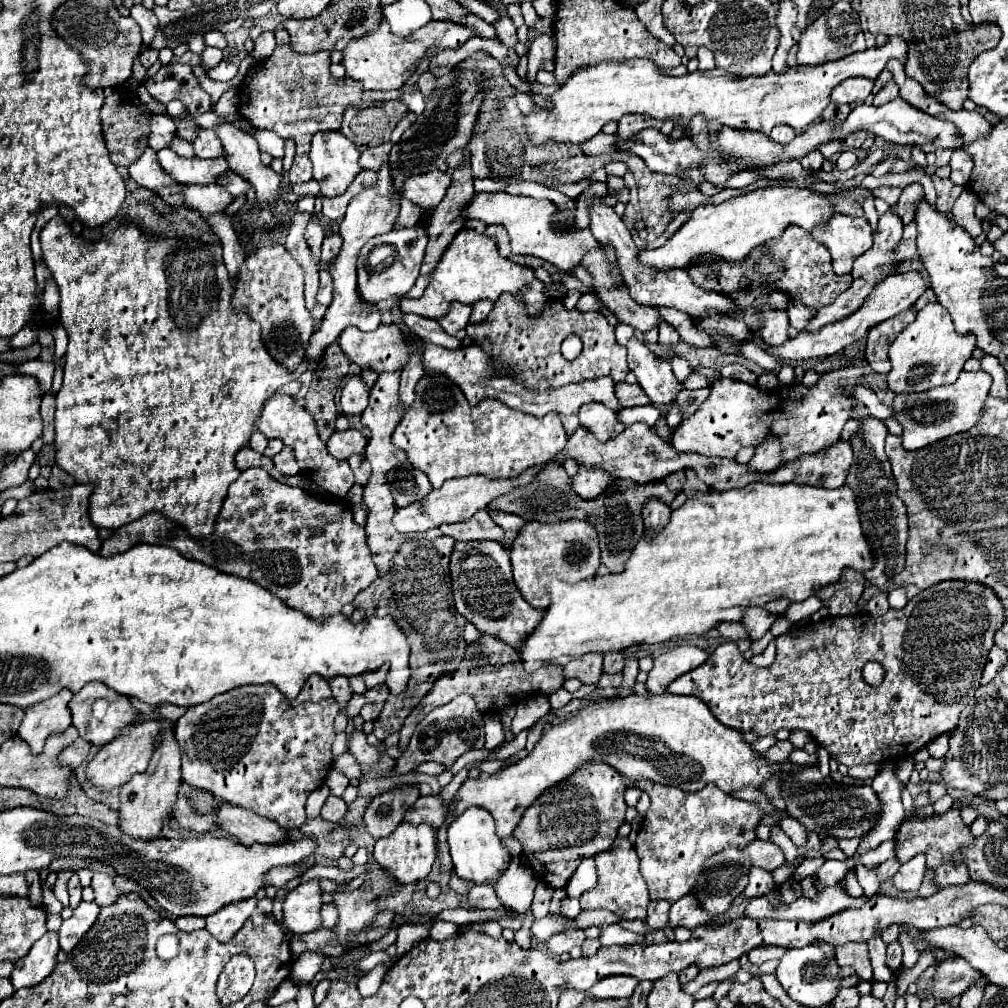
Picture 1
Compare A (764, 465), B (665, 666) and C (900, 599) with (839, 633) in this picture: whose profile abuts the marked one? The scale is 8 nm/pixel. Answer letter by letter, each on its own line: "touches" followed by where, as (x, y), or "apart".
A: apart
B: touches (687, 672)
C: touches (901, 607)

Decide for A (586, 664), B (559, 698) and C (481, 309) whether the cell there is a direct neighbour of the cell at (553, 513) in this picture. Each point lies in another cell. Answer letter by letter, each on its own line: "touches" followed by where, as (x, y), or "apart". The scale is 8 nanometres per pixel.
A: apart
B: apart
C: apart

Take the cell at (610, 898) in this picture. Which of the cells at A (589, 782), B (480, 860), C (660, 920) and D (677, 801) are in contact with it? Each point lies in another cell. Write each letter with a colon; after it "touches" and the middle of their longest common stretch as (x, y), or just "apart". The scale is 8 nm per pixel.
A: touches (605, 849)
B: apart
C: touches (646, 909)
D: touches (640, 871)

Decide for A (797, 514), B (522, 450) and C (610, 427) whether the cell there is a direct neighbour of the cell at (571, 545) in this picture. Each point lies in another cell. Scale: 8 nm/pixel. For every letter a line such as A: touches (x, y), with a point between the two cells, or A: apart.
A: touches (565, 582)
B: apart
C: apart

